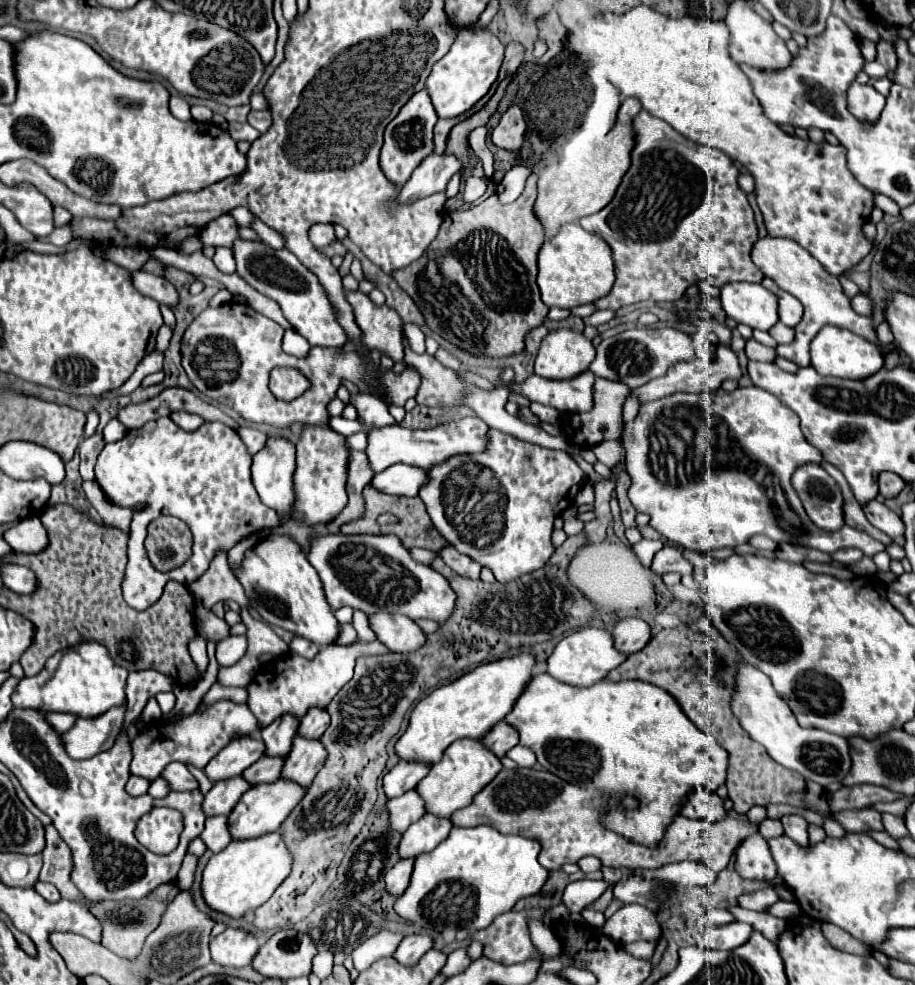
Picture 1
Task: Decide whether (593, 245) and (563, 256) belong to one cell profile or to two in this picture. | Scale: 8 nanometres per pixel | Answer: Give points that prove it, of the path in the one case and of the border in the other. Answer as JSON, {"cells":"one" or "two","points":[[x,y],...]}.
{"cells":"one","points":[[583,240]]}

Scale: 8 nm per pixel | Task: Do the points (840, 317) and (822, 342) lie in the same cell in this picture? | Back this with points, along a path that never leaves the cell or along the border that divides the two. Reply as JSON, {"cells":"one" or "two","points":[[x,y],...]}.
{"cells":"two","points":[[810,366],[811,341],[827,325],[848,329],[864,337],[869,343],[875,345],[884,356]]}

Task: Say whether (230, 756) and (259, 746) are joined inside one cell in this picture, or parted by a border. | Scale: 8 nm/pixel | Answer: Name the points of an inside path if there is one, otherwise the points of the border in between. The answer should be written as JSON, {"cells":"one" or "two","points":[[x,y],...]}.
{"cells":"one","points":[[243,747]]}

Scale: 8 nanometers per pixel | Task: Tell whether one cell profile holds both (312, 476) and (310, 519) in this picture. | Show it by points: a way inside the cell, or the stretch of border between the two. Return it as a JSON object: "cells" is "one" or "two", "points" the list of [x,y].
{"cells":"one","points":[[310,493]]}

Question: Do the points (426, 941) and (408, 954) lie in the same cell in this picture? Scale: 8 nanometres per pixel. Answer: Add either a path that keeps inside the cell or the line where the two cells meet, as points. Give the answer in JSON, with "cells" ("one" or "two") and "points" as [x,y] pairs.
{"cells":"one","points":[[408,952]]}

